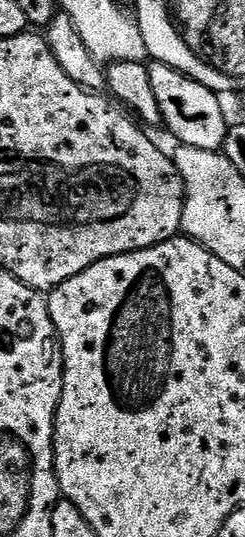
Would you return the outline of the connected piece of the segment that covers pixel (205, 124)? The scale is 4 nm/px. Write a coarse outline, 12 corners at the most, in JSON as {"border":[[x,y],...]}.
{"border":[[164,64],[148,74],[162,123],[220,151],[229,119],[217,93]]}

